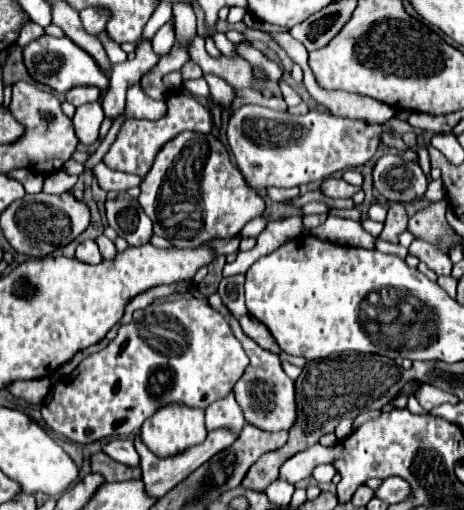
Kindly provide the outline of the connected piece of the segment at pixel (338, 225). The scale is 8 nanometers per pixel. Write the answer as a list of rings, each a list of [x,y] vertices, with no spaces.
[[[329,216],[319,228],[313,230],[321,240],[331,240],[337,244],[351,244],[359,248],[375,248],[375,236],[367,234],[357,220],[345,220],[337,216]]]

